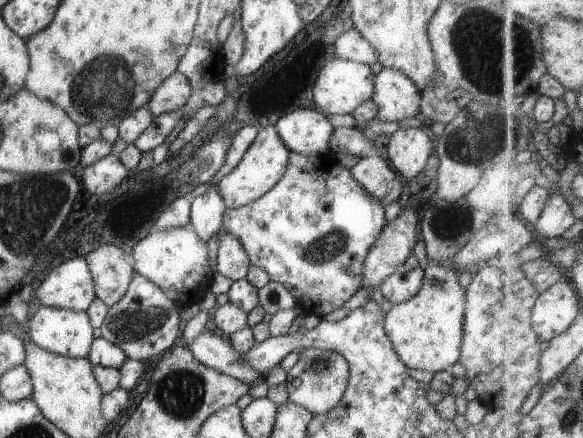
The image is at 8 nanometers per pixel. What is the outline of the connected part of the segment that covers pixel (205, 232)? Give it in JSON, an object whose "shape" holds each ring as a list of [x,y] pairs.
{"shape":[[[210,184],[204,194],[191,199],[189,227],[198,239],[207,242],[216,231],[221,230],[224,209],[222,197],[214,184]]]}

